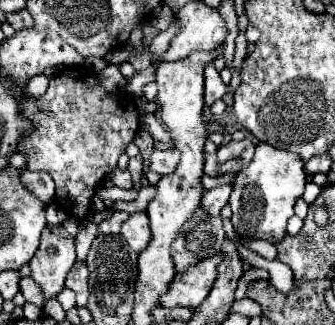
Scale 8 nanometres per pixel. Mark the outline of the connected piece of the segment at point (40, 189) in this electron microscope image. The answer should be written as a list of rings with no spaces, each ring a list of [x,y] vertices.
[[[24,169],[20,175],[20,181],[32,195],[36,195],[46,205],[54,199],[54,181],[48,173],[42,173],[42,171],[34,173],[34,171]]]

